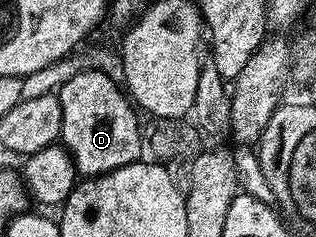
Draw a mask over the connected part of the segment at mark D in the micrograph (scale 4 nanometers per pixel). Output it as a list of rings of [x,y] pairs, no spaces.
[[[76,73],[75,77],[60,86],[56,96],[59,105],[63,105],[60,142],[68,149],[73,164],[77,166],[78,176],[106,175],[142,158],[138,112],[123,87],[111,81],[106,73]]]

